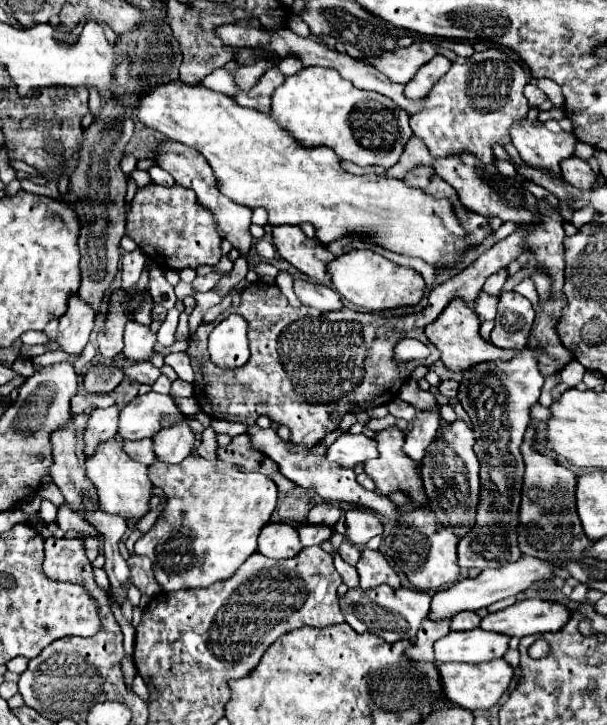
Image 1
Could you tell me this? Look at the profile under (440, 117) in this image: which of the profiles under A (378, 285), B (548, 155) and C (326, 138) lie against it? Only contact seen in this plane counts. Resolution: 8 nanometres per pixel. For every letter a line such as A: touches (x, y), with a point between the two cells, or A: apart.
A: apart
B: touches (510, 127)
C: touches (410, 125)

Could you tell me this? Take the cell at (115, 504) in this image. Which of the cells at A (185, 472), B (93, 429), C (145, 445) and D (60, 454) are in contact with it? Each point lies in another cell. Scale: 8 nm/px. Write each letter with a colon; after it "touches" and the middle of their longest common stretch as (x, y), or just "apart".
A: touches (149, 476)
B: touches (100, 443)
C: touches (130, 456)
D: touches (89, 480)

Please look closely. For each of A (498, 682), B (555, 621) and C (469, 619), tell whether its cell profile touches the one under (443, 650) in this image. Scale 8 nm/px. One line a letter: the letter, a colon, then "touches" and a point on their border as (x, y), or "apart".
A: touches (469, 662)
B: touches (494, 632)
C: touches (464, 630)

